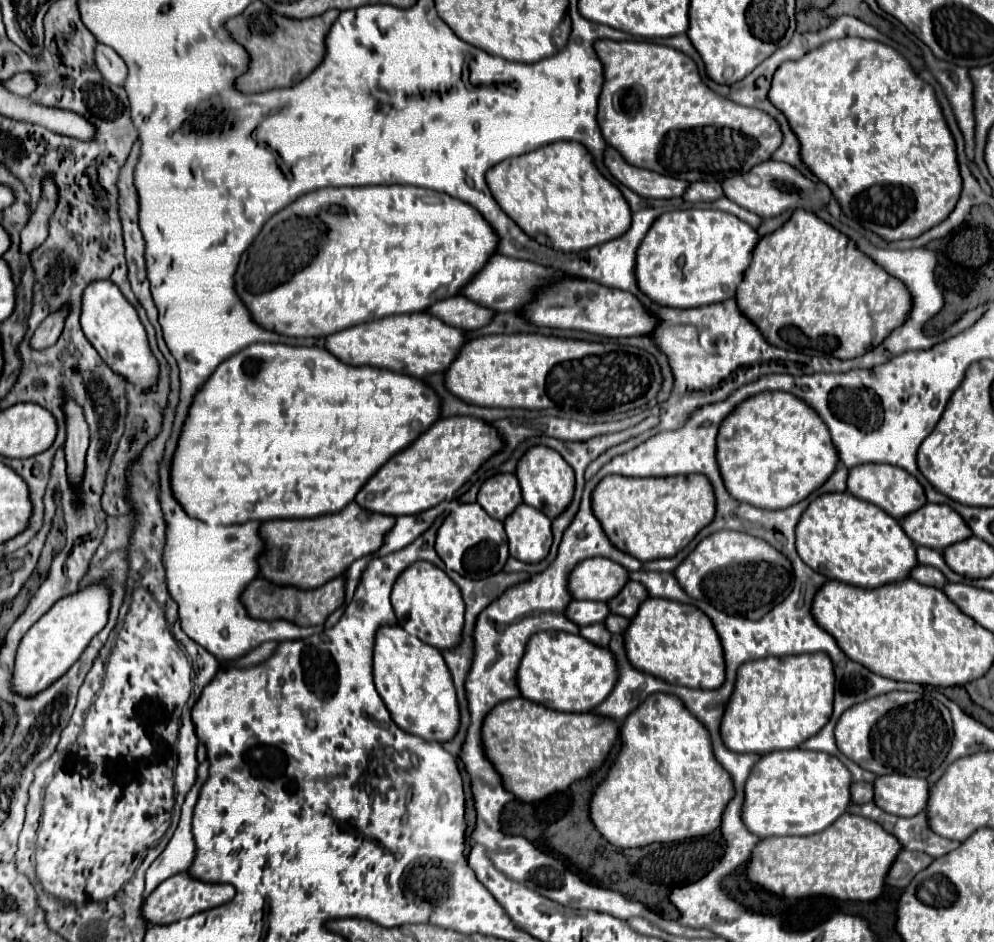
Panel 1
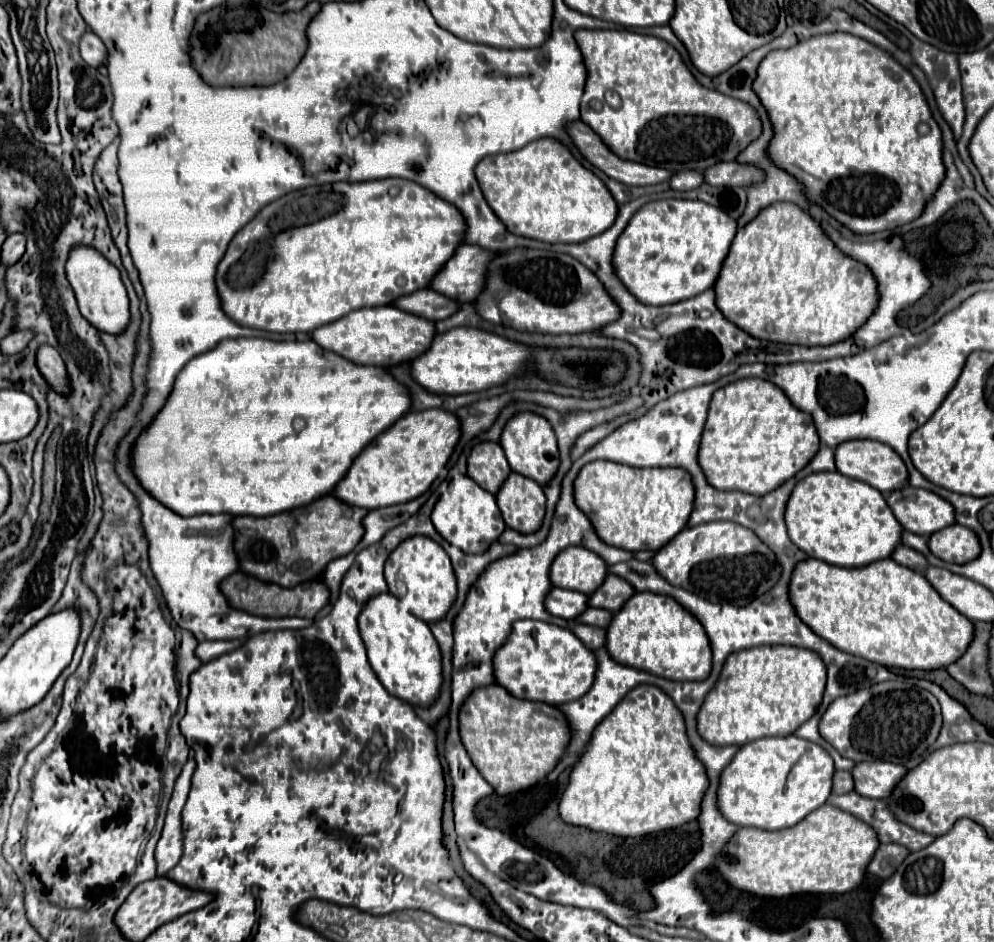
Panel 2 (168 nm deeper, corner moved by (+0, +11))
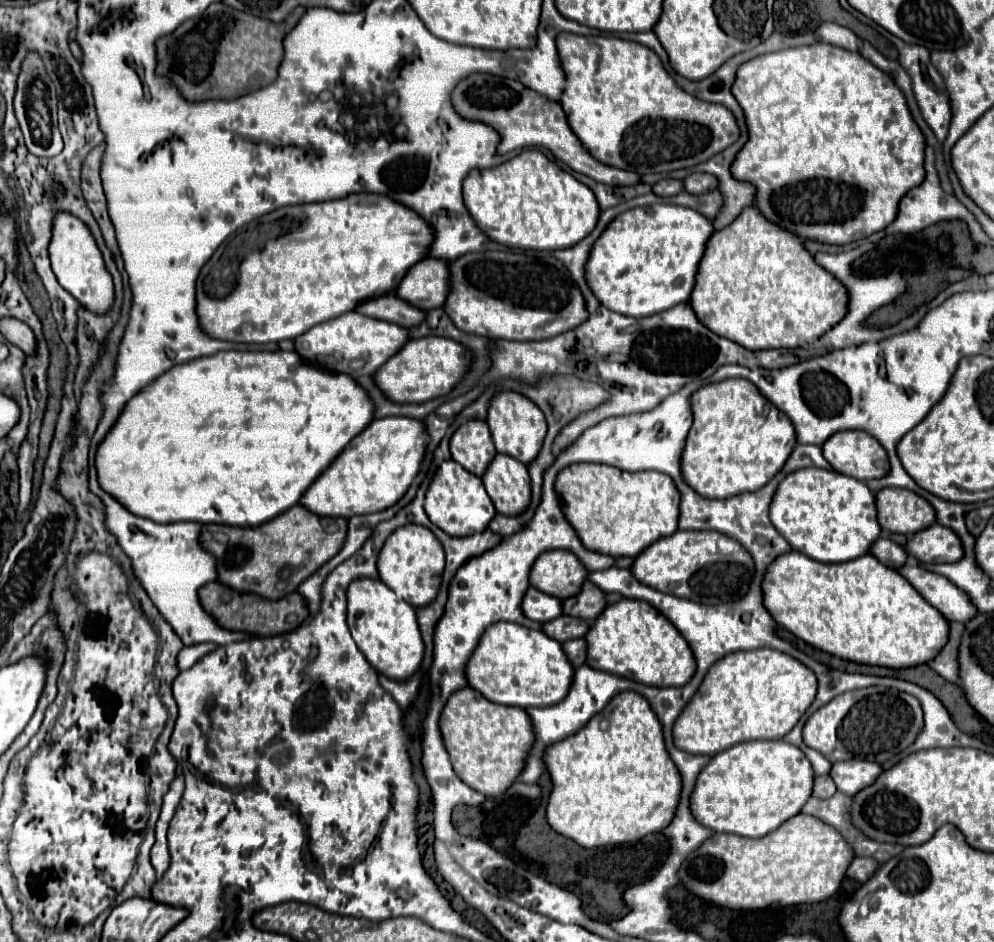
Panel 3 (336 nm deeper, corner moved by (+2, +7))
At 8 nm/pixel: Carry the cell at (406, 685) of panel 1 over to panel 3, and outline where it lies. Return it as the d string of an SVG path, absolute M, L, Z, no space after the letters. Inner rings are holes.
M359 579L349 585L347 625L357 647L363 651L363 655L379 675L401 683L419 671L425 655L425 645L417 625L415 609L409 607L409 603L399 601L385 583L375 579Z

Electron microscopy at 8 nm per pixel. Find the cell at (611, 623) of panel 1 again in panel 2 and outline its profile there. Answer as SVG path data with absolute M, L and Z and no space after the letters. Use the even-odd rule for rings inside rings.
M585 609L575 621L577 623L587 623L587 625L593 625L593 627L603 627L603 629L607 629L607 625L609 625L609 621L611 621L611 613L609 611L603 611L603 609Z

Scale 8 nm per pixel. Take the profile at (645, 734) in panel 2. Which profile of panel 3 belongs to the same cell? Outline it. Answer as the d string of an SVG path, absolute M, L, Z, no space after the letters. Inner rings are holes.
M633 691L615 695L609 705L599 715L595 715L581 731L551 745L545 753L545 763L553 779L553 791L547 805L549 825L557 833L589 849L639 841L649 833L663 831L673 821L673 807L677 807L681 799L681 773L667 753L663 727L657 715L653 715L649 701ZM603 719L609 723L605 731Z

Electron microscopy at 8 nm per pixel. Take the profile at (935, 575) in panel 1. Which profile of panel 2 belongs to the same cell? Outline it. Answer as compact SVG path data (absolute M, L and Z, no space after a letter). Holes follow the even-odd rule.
M907 545L897 547L897 551L891 557L893 557L893 561L897 561L897 563L901 563L901 565L905 565L917 573L923 573L927 569L927 559L919 551L915 551Z

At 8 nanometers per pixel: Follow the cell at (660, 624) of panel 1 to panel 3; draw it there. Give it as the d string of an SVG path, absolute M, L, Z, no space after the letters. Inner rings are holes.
M621 599L613 605L607 605L603 615L593 623L587 639L587 665L593 669L601 669L613 675L621 675L645 685L653 687L681 687L689 683L689 679L695 675L695 655L689 647L689 643L681 637L677 627L671 627L669 619L663 617L661 611L657 611L653 605L637 599Z

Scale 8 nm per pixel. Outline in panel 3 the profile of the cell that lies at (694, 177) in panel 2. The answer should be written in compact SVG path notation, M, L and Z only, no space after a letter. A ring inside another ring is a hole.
M661 179L659 183L653 185L653 193L661 195L661 197L673 197L673 195L677 195L681 191L683 191L681 179Z

